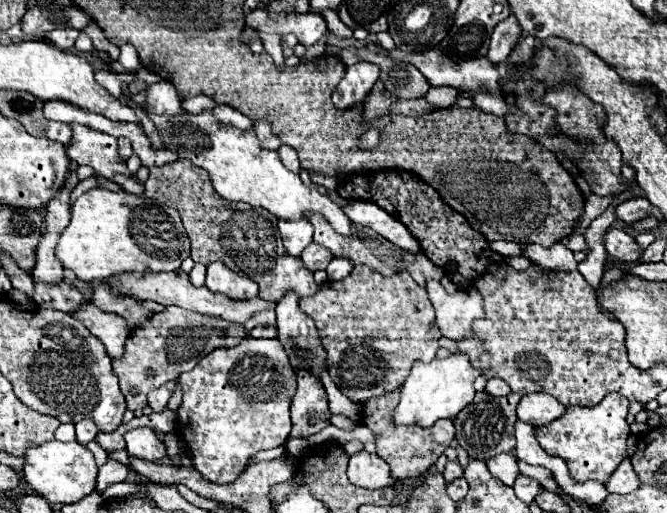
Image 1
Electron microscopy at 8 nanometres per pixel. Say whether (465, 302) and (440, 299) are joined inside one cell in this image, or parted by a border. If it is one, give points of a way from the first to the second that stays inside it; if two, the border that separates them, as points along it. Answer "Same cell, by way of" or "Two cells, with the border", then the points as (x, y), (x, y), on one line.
Same cell, by way of (455, 306)

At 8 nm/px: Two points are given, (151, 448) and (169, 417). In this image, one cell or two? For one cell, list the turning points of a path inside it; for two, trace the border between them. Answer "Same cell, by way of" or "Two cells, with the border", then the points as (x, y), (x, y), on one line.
Two cells, with the border (126, 429), (148, 426), (153, 428), (153, 430), (159, 434)

